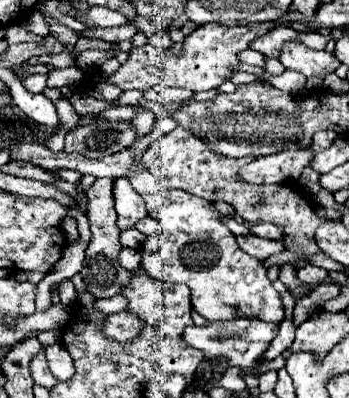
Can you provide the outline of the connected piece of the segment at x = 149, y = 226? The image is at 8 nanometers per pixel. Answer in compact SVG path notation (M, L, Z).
M150 216L144 218L144 220L140 220L140 224L136 224L136 228L138 228L140 232L144 232L146 236L152 236L152 234L160 234L160 232L162 232L160 224L156 224L156 220L152 220Z

